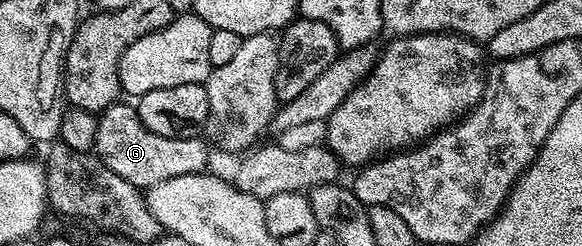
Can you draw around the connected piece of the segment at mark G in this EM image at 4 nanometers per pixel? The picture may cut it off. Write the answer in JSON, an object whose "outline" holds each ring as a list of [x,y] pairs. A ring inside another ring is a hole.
{"outline":[[[132,104],[107,106],[98,117],[94,153],[104,162],[105,171],[132,186],[151,188],[174,176],[199,174],[207,167],[204,166],[208,162],[207,149],[209,150],[209,147],[205,139],[200,136],[175,138],[150,132],[150,128],[142,124],[142,120],[136,114],[135,105]]]}

